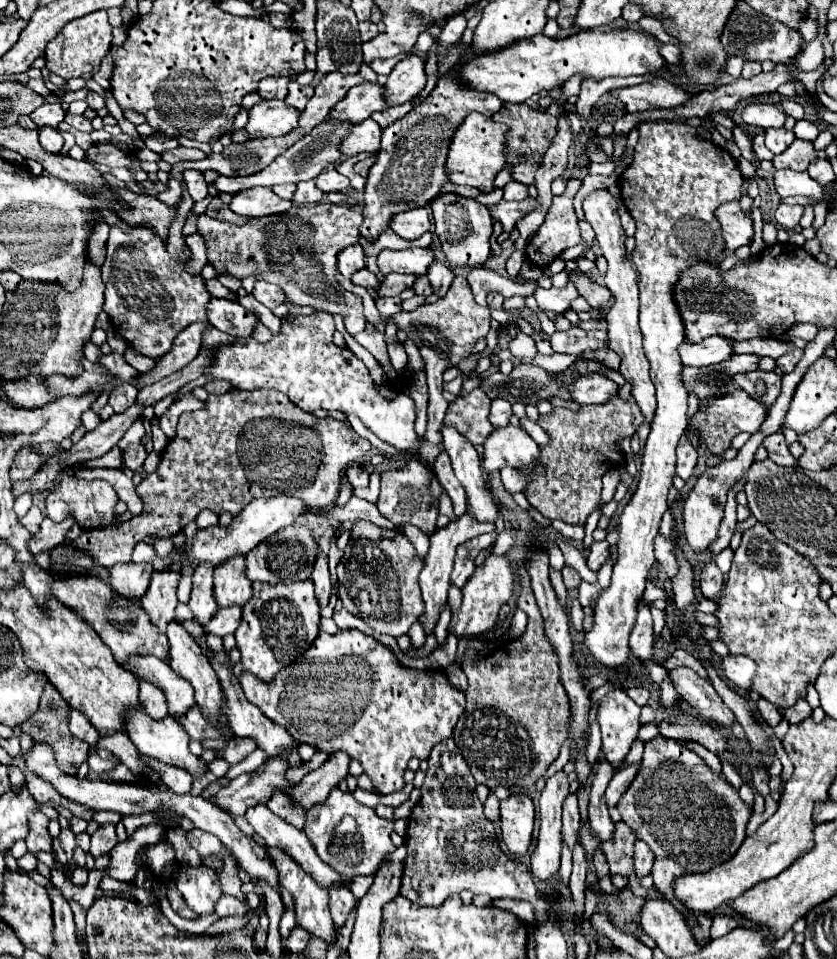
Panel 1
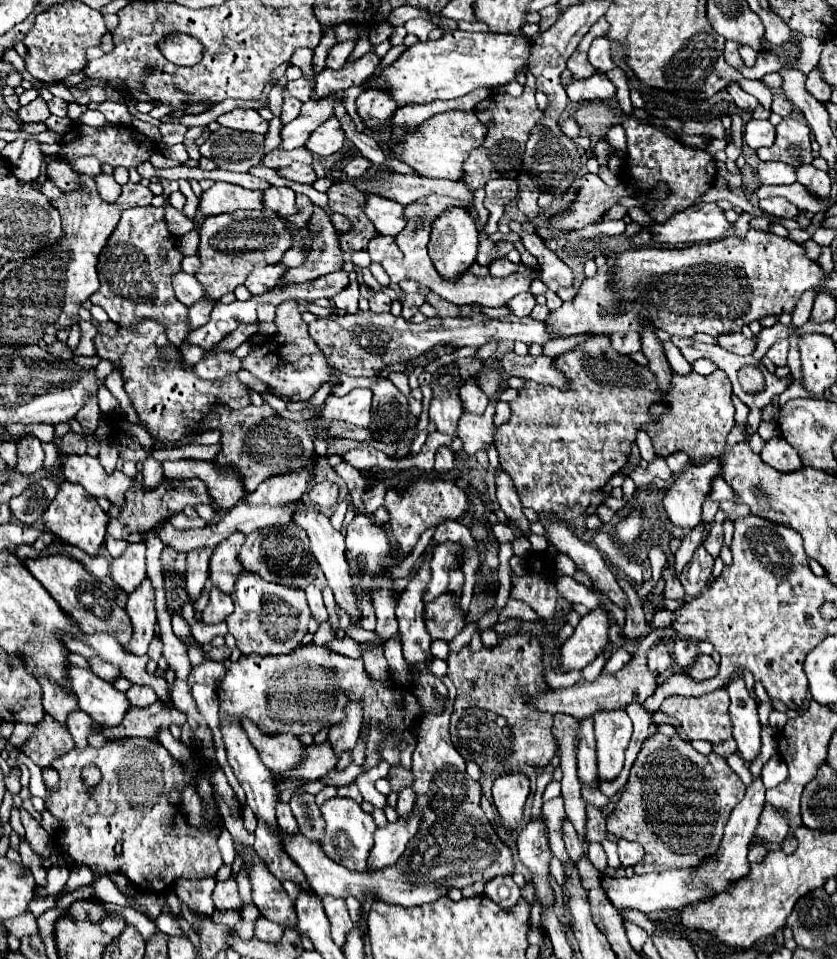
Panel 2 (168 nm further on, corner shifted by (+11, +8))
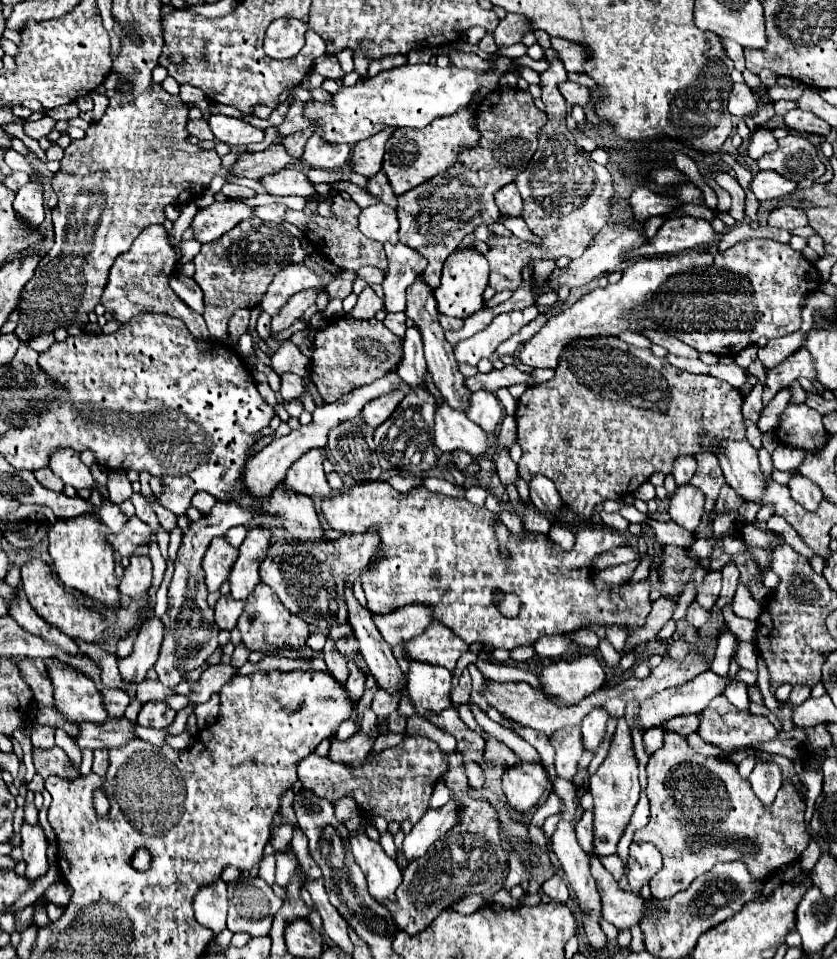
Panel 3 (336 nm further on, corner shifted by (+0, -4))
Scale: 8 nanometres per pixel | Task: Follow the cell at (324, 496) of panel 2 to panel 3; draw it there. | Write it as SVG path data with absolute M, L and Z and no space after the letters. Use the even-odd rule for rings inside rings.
M384 481L362 483L346 493L322 501L322 515L326 517L332 529L342 531L346 535L362 533L364 529L370 527L376 527L380 531L382 541L374 555L380 553L382 561L372 571L366 571L360 577L368 601L366 607L372 613L390 613L410 603L434 605L434 619L442 621L466 643L480 641L490 649L496 647L512 649L518 645L534 645L536 639L542 635L570 633L578 627L584 627L590 621L604 627L608 625L642 627L646 615L650 613L650 585L646 585L646 581L612 589L608 587L596 589L596 585L590 579L594 555L626 545L626 537L610 529L594 529L594 527L574 529L576 545L574 551L570 553L558 551L558 547L554 547L554 543L546 539L546 535L530 533L524 541L518 541L518 537L512 535L508 541L510 563L504 563L498 553L498 541L492 529L496 521L494 513L490 513L486 507L476 507L466 499L454 499L440 493L430 493L426 487L414 487L408 493L398 493L390 483ZM494 589L516 593L520 597L522 607L518 617L508 619L498 611L498 607L492 603Z

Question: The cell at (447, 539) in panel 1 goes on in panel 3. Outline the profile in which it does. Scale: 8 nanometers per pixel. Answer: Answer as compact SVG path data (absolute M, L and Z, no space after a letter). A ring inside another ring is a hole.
M420 661L410 663L408 695L420 717L424 717L426 711L442 711L450 707L450 679L452 673L446 667Z

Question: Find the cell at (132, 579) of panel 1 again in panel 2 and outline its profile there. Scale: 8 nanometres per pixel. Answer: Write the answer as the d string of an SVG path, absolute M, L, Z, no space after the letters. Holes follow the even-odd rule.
M145 543L127 545L125 553L111 561L111 579L125 591L131 593L145 579Z

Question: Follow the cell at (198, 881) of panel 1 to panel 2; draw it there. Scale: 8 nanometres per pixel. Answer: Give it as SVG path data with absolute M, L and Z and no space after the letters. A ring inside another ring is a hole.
M213 877L175 881L177 897L191 909L191 913L197 913L197 915L211 915L215 911L215 903L211 899L213 889L215 889Z

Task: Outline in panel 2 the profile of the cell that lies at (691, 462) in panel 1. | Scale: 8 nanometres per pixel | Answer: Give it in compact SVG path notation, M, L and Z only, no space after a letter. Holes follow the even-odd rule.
M673 453L673 455L669 455L665 461L667 461L669 469L677 475L677 473L681 473L683 467L689 463L689 457L687 457L685 453Z

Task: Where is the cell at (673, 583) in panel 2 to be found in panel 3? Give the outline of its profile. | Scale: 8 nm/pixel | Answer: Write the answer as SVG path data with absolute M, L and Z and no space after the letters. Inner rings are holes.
M690 603L688 611L686 611L686 621L688 621L690 625L694 625L696 629L700 629L708 619L710 619L710 611L698 607L698 603Z

